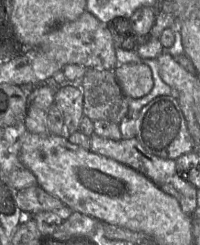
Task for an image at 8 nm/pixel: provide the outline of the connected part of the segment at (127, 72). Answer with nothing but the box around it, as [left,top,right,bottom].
[114,63,153,98]

